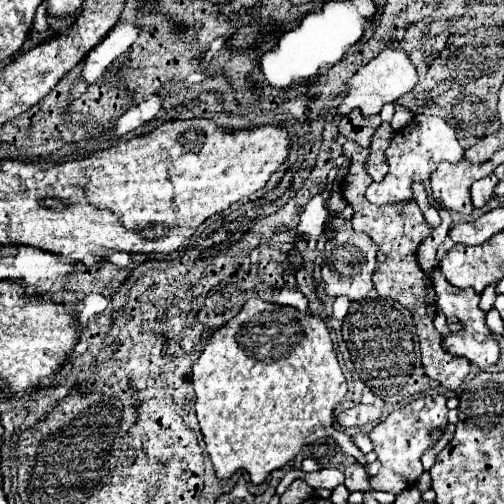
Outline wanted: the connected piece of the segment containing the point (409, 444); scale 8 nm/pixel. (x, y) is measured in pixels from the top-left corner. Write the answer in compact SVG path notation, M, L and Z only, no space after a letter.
M430 393L414 399L412 403L406 403L392 411L382 423L378 423L370 431L370 439L374 443L374 451L378 455L378 461L382 463L380 471L370 477L370 489L376 491L388 491L388 493L402 493L404 489L412 487L414 481L420 477L424 471L422 467L422 453L434 445L436 441L430 437L432 429L444 429L448 419L446 419L448 407L446 407L446 397L440 393Z

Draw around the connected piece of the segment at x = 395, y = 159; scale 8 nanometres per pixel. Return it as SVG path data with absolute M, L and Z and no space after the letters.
M416 115L402 131L394 133L394 139L386 151L388 161L388 173L380 183L372 183L366 191L367 197L372 197L374 203L396 203L396 201L408 201L412 199L410 183L426 181L430 173L436 169L440 161L458 163L464 157L464 149L458 143L456 131L438 115Z

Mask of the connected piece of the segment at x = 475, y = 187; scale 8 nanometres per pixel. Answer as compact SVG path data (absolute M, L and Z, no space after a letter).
M486 175L486 177L478 179L478 181L474 181L472 187L470 187L474 207L482 207L484 203L488 203L492 199L492 195L494 195L496 185L498 185L496 175Z

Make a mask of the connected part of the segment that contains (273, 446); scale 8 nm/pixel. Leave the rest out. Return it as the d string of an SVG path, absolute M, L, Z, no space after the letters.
M248 299L234 319L214 331L206 349L194 363L192 383L196 391L194 411L216 475L228 479L238 469L244 469L256 485L274 469L294 459L304 445L332 437L334 407L348 393L346 377L340 369L324 319L314 313L302 317L296 307L288 305L264 309L260 299Z

